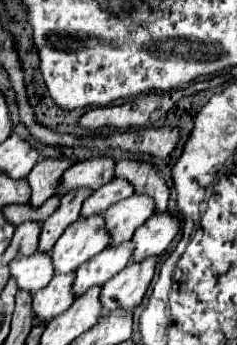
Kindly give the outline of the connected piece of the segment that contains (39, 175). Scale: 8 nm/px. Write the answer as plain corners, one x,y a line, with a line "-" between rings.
41,159
31,169
31,173
27,175
27,183
31,187
31,201
29,201
29,205
33,209
41,207
53,195
53,187
57,185
57,179
71,165
73,165
71,159

